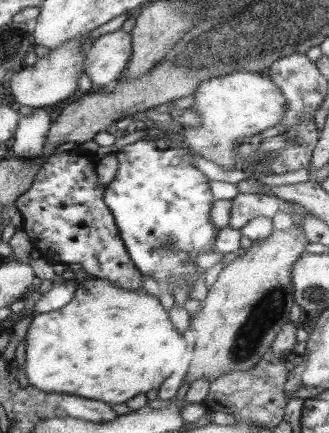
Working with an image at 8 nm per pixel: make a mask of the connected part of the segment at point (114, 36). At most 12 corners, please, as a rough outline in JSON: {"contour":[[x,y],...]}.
{"contour":[[122,29],[92,40],[85,72],[94,89],[109,88],[133,54]]}

